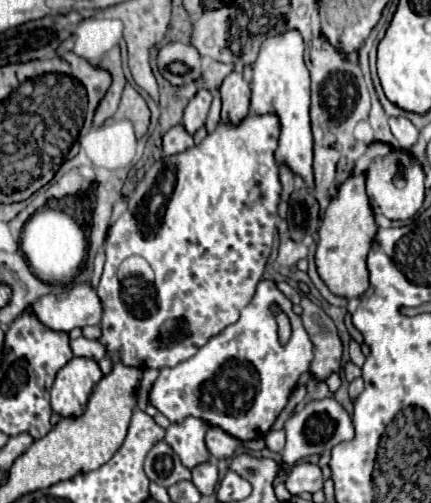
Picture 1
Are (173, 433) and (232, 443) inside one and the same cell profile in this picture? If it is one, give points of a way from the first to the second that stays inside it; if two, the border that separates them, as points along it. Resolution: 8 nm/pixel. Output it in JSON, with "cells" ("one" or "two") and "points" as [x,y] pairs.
{"cells":"two","points":[[209,427],[206,432],[205,443],[206,448],[208,448],[208,452],[210,452],[211,454],[211,459]]}

